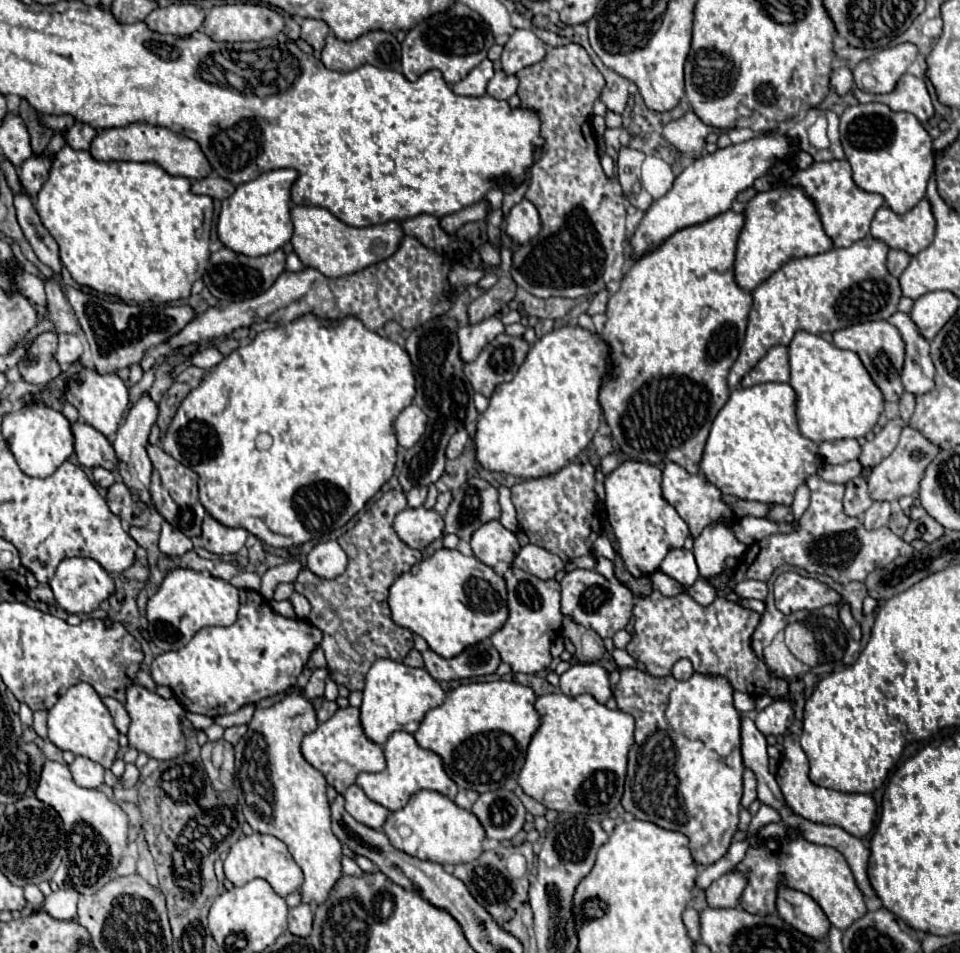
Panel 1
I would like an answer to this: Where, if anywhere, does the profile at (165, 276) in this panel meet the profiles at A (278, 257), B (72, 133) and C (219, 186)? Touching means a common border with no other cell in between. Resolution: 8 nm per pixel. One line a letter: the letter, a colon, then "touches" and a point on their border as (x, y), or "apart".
A: touches (206, 266)
B: touches (75, 149)
C: touches (199, 194)

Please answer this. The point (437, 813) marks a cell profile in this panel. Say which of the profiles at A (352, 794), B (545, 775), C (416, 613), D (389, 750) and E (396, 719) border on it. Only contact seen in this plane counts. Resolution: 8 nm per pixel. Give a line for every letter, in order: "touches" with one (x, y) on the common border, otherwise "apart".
A: touches (384, 821)
B: apart
C: apart
D: touches (419, 791)
E: apart

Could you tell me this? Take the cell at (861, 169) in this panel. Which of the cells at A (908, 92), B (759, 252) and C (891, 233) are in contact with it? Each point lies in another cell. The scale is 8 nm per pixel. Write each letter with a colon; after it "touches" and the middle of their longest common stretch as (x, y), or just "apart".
A: touches (894, 110)
B: apart
C: touches (903, 213)

